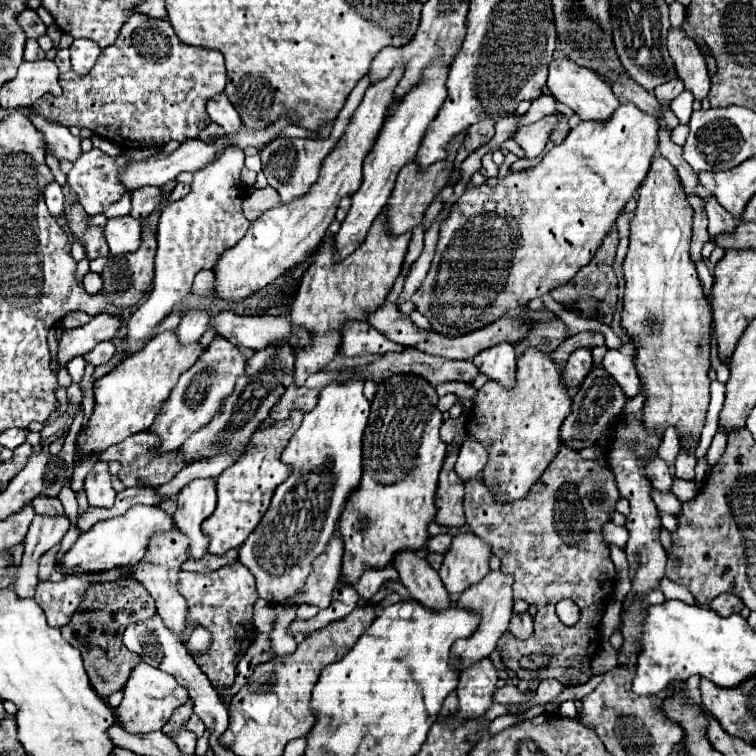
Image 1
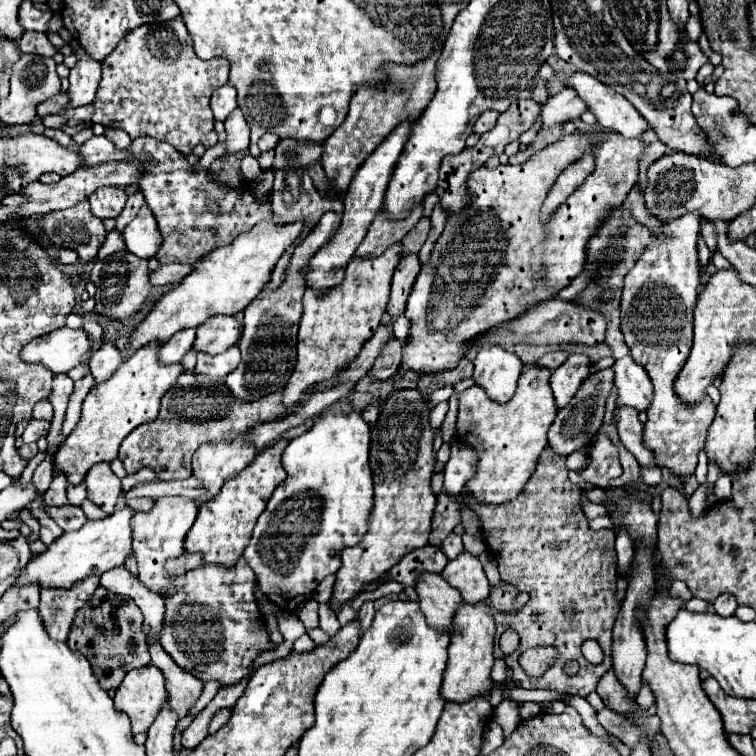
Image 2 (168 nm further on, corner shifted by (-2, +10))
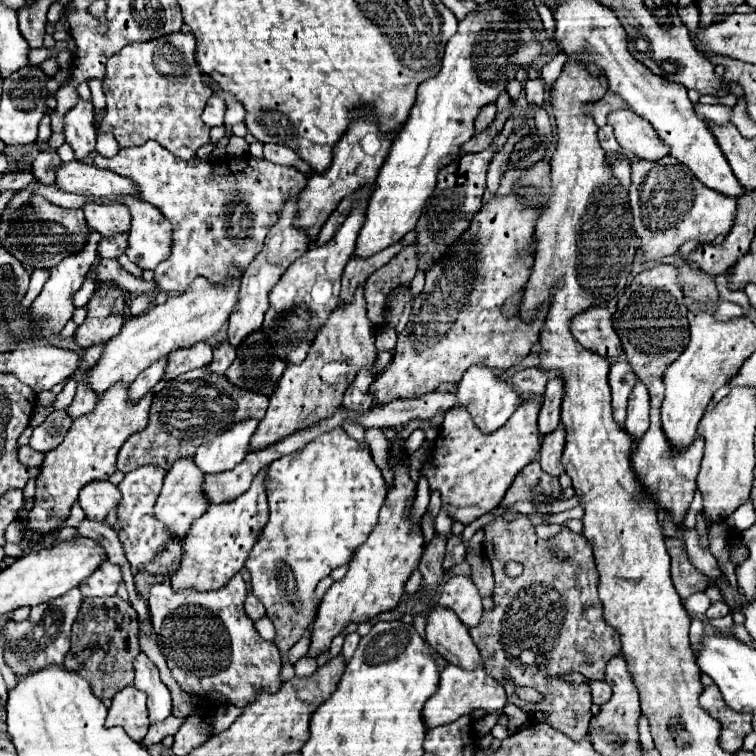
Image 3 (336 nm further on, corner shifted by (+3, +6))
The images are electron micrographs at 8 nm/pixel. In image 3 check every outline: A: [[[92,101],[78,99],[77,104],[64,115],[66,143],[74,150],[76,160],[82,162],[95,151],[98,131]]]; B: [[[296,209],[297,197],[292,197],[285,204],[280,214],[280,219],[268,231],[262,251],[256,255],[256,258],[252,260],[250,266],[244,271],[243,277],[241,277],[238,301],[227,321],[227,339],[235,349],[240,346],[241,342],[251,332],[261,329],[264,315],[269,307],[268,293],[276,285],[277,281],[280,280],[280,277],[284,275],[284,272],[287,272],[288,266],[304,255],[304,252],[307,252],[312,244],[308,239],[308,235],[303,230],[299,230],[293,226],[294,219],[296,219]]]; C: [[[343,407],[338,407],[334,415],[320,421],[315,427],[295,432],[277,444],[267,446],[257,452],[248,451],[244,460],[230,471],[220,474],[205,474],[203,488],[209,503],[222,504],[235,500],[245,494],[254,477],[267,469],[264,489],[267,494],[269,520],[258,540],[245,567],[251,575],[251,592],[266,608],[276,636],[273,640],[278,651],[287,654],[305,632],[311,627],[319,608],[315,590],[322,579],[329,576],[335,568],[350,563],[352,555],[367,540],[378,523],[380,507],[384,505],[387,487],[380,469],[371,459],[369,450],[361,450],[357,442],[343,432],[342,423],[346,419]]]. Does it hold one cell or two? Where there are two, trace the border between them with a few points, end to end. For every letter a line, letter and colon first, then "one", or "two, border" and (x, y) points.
A: one
B: one
C: two, border (340, 427), (325, 431), (299, 450), (275, 459), (267, 468)

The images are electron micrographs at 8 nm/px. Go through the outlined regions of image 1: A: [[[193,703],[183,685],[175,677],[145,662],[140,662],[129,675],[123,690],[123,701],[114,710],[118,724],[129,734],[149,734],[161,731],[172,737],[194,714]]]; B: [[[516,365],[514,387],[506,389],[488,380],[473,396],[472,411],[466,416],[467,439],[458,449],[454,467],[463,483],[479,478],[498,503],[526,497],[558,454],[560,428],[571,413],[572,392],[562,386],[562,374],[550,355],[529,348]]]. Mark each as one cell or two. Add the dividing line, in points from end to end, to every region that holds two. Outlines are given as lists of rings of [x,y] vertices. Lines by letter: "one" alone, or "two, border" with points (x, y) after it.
A: two, border (189, 699), (170, 716), (161, 730)
B: two, border (467, 439), (476, 440), (487, 453), (487, 460), (480, 471), (479, 477)

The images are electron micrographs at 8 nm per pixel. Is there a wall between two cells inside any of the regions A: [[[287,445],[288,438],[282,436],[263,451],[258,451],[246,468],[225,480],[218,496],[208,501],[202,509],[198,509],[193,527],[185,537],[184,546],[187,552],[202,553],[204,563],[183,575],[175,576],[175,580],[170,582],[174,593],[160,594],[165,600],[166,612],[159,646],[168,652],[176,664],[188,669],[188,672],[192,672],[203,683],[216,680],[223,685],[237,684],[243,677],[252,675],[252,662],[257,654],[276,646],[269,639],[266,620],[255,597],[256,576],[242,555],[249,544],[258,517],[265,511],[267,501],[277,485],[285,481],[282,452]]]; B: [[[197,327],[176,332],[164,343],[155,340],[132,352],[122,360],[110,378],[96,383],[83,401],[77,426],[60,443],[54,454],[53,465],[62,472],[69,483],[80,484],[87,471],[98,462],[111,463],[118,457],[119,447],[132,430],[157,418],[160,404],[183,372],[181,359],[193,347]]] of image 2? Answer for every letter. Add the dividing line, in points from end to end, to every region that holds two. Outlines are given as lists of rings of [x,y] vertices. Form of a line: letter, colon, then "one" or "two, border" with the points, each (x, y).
A: two, border (241, 554), (228, 566), (214, 562), (204, 563)
B: two, border (162, 343), (158, 357), (165, 363), (179, 361)

